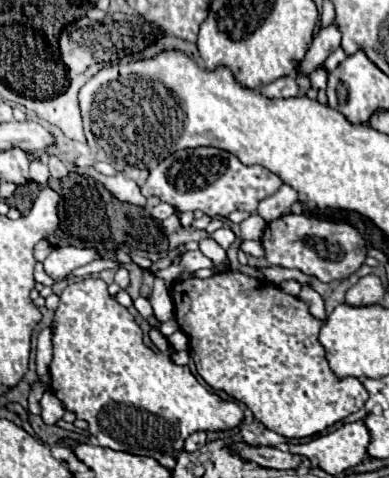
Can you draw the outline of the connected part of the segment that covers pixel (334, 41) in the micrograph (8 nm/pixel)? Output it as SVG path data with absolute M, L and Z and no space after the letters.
M329 26L329 28L321 28L319 34L313 38L303 62L297 68L299 76L309 76L311 72L315 72L317 68L323 66L323 62L327 60L327 56L337 50L341 44L341 32L337 30L337 26Z

